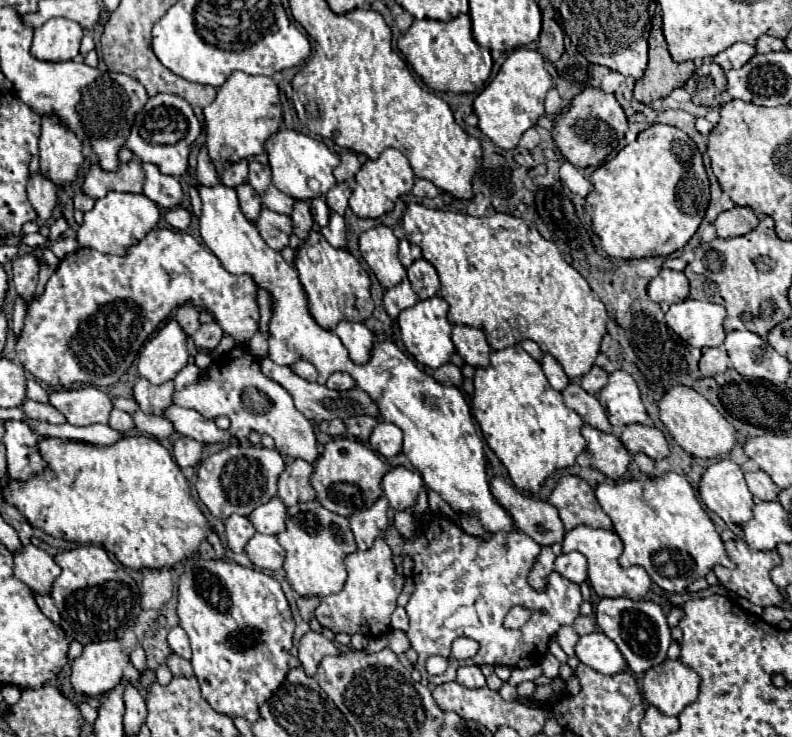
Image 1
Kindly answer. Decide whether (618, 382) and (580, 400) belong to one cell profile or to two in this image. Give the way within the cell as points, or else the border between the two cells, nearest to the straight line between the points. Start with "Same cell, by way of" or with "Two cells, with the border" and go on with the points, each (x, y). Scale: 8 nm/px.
Two cells, with the border (597, 397), (599, 399), (599, 402), (605, 407), (605, 410), (608, 414), (609, 422), (614, 426), (615, 431)

